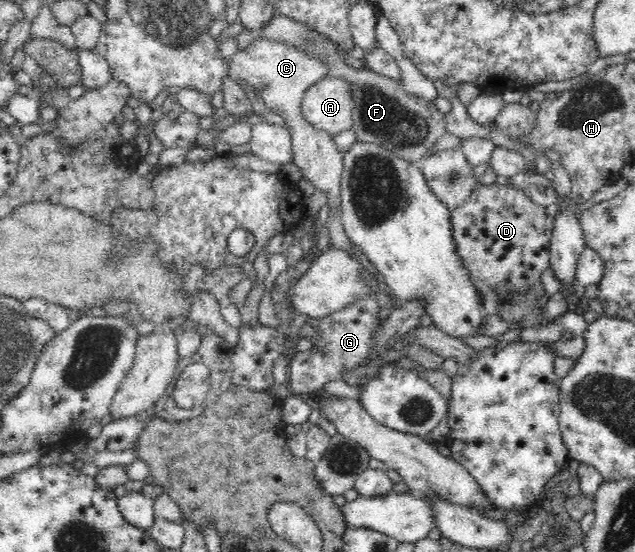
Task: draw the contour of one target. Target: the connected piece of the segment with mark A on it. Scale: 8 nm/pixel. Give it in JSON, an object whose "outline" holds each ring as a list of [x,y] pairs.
{"outline":[[[328,76],[305,93],[302,114],[316,129],[333,137],[353,129],[355,101],[351,83]]]}

